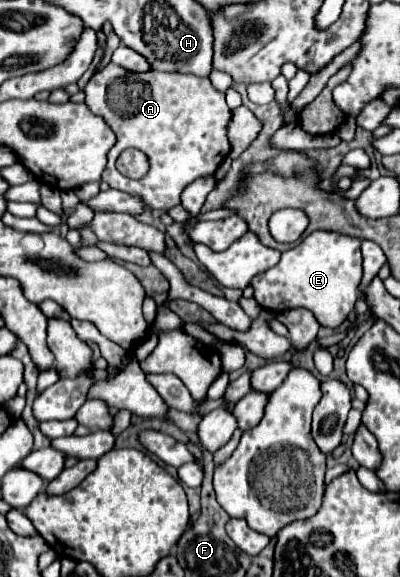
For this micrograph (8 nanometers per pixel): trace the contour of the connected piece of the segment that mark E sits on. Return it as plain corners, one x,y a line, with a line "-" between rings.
314,231
304,237
294,249
282,253
276,267
258,273
250,287
254,289
254,299
258,305
274,315
288,309
304,307
312,311
322,327
338,329
356,305
356,287
362,275
362,255
360,239
346,237
340,233

